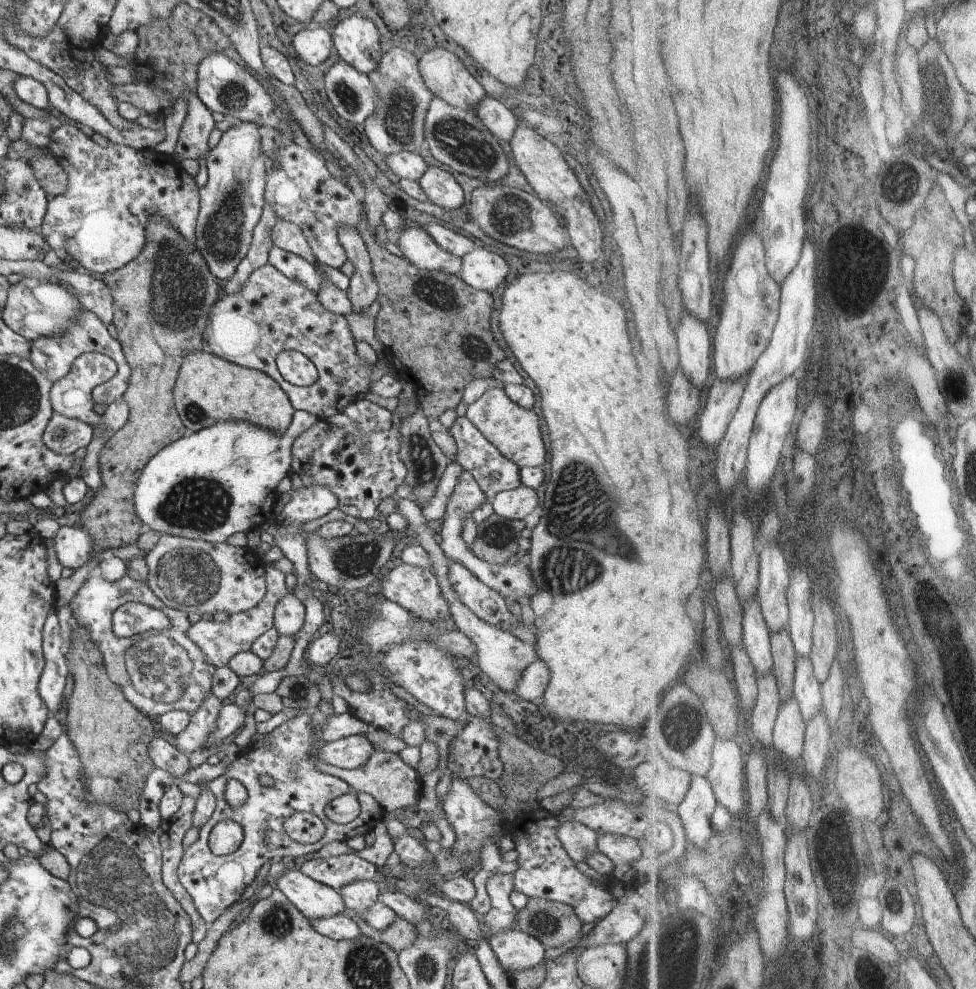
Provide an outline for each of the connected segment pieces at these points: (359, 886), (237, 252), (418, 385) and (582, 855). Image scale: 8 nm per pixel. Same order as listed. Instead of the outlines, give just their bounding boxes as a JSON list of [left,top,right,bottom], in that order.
[[338,881,383,918],[194,121,266,280],[369,247,506,420],[556,820,598,862]]

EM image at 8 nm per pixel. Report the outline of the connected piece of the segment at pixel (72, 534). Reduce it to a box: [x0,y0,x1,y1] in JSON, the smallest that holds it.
[53,525,95,569]

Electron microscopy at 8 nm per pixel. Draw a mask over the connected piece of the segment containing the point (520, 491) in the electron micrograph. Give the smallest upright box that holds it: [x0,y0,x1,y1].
[490,486,538,520]

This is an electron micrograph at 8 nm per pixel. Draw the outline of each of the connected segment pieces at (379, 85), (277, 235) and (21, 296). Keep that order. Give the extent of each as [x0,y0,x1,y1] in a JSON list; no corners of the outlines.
[[363,48,434,156],[271,221,315,264],[3,278,83,342]]

